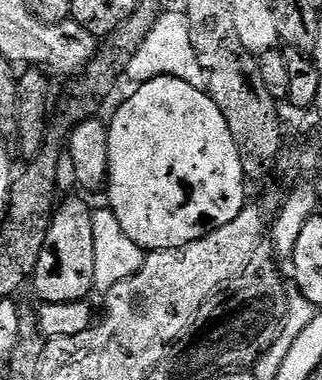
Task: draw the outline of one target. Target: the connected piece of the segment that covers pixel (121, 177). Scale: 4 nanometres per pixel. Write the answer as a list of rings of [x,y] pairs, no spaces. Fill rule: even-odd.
[[[153,78],[151,82],[143,82],[137,87],[138,90],[118,111],[114,114],[114,119],[109,119],[108,125],[108,168],[110,177],[108,179],[108,191],[110,190],[110,202],[108,208],[114,213],[114,221],[140,244],[143,250],[167,250],[168,248],[180,248],[184,244],[192,244],[200,240],[205,234],[211,234],[216,228],[224,228],[231,220],[236,220],[240,212],[248,204],[246,198],[246,185],[248,179],[244,168],[240,164],[240,152],[236,148],[236,140],[232,140],[232,132],[228,132],[228,124],[216,108],[214,101],[210,99],[206,90],[198,90],[192,84],[188,84],[179,78]]]

